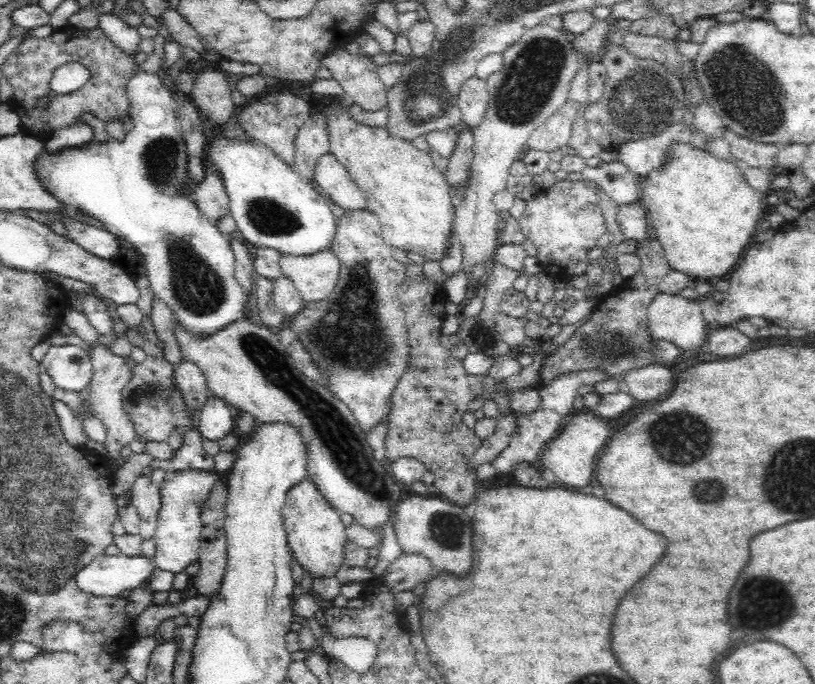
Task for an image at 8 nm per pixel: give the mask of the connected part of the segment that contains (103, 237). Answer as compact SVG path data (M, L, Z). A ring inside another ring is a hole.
M68 224L70 240L102 260L116 261L120 253L117 236L103 227Z

